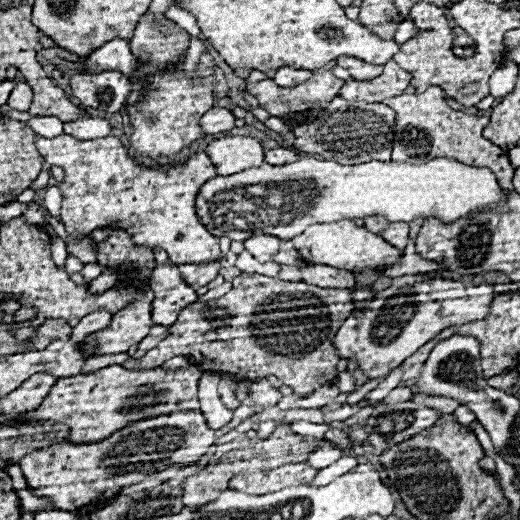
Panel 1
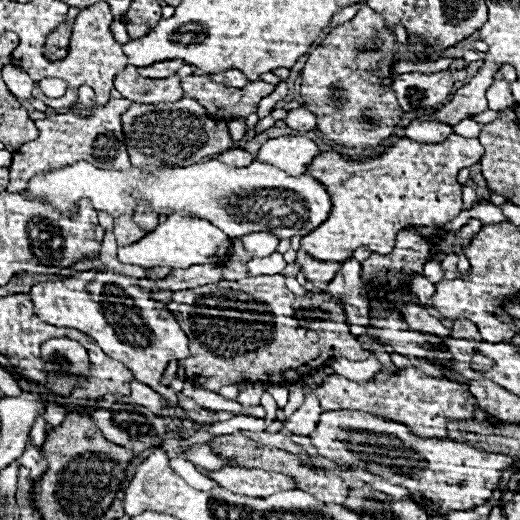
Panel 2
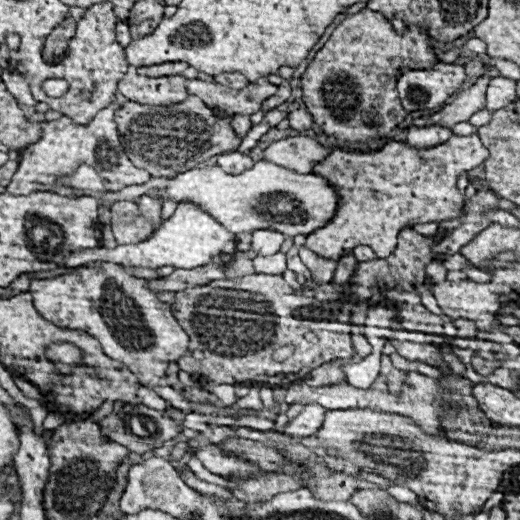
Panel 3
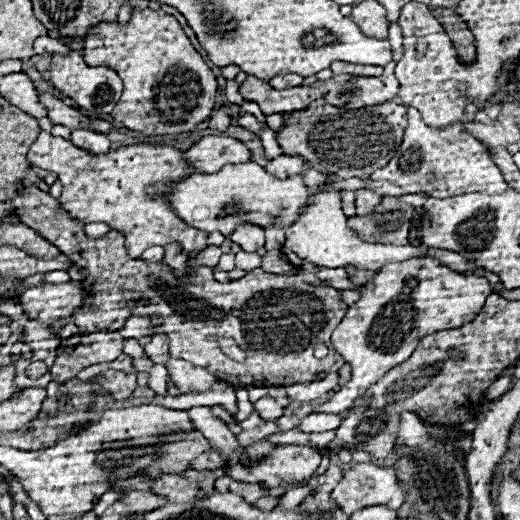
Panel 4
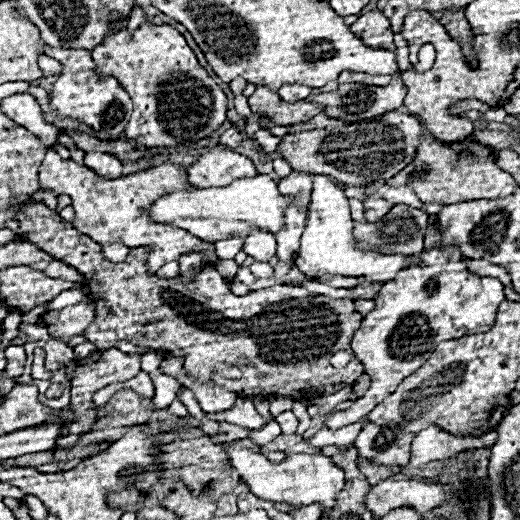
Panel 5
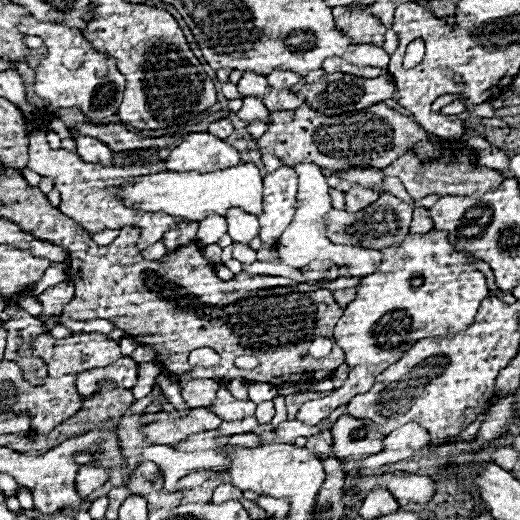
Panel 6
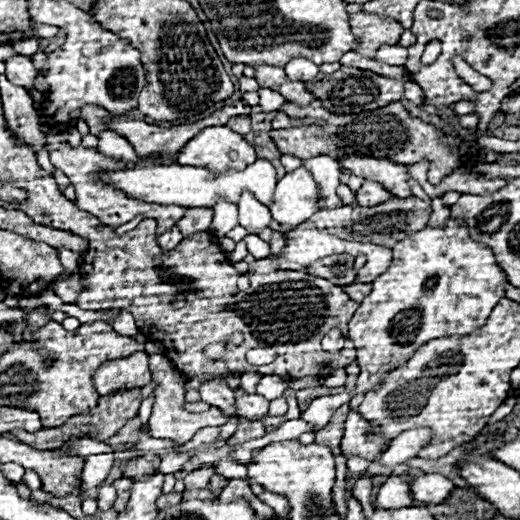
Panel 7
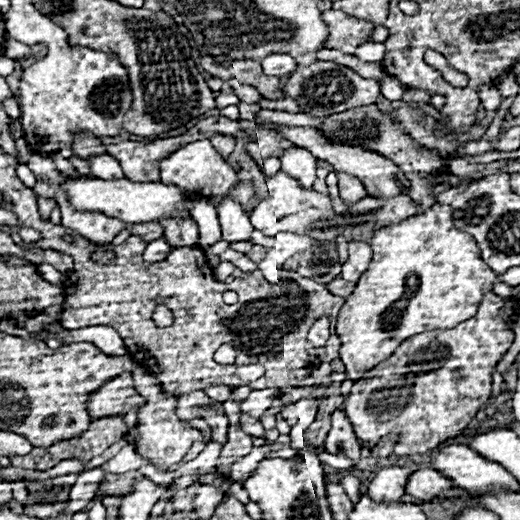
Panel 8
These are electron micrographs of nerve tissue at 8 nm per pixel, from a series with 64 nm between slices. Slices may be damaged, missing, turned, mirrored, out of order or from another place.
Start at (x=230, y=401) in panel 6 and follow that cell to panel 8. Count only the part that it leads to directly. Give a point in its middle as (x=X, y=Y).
(x=253, y=426)

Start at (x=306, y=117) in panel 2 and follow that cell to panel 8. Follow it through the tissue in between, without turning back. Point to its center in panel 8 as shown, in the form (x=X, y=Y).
(x=223, y=144)

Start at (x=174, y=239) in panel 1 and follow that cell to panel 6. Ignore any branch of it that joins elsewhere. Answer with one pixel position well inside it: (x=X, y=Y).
(x=85, y=189)

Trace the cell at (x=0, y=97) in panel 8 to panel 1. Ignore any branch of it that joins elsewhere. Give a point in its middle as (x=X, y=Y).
(x=21, y=98)

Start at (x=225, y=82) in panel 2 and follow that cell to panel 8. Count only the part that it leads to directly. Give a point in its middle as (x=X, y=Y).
(x=275, y=65)

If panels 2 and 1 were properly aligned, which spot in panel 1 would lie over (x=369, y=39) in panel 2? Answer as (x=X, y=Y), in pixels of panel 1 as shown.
(x=150, y=39)

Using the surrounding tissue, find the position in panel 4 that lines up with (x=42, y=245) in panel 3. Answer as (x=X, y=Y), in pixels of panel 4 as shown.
(x=477, y=245)

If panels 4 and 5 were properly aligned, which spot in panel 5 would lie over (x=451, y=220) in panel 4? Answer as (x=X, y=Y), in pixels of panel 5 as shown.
(x=465, y=226)

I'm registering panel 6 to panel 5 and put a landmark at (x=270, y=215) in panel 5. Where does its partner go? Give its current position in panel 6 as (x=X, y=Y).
(x=256, y=202)

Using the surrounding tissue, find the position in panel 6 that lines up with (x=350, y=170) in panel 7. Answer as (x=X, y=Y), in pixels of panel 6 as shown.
(x=333, y=174)

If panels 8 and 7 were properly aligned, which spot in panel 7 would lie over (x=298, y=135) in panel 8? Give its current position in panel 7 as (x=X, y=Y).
(x=318, y=138)

